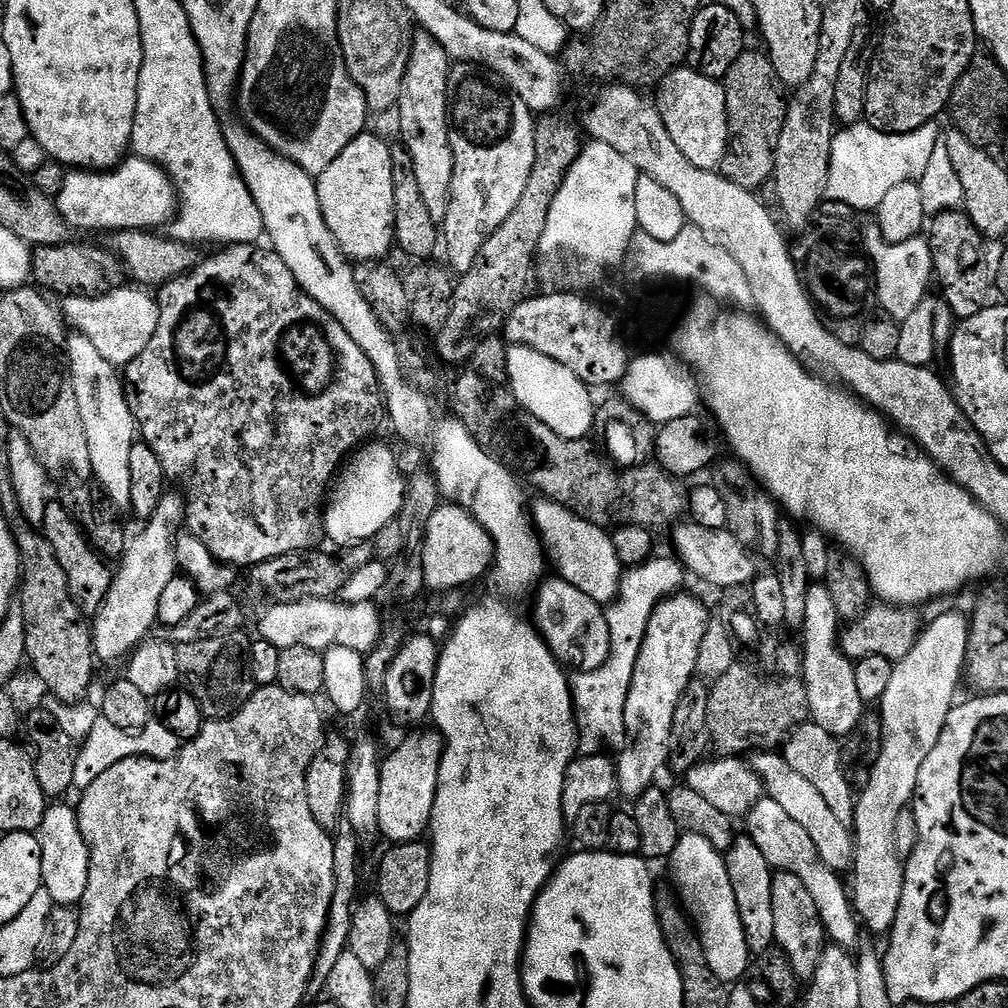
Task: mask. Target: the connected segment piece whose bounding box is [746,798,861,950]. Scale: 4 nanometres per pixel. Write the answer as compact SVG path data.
M767 798L760 799L750 809L746 823L748 823L746 835L754 842L754 846L758 846L758 850L762 850L762 855L766 857L766 862L770 862L772 869L776 872L794 874L805 884L806 890L810 890L829 941L847 950L855 949L861 939L859 938L861 929L851 904L849 891L845 883L843 886L841 882L843 879L839 873L828 868L826 862L822 862L814 842L810 842L810 834L806 834L806 830L802 830L802 826L798 826L798 822L794 822L794 818L790 818L790 814L786 814L786 810L778 806L778 802Z

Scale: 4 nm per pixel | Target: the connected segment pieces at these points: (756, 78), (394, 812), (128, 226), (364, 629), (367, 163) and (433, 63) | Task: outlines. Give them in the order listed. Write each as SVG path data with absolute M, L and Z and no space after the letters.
M745 50L722 77L728 111L728 152L719 171L734 186L760 190L773 179L776 170L776 147L788 116L789 97L784 97L786 85L780 81L772 59L763 51Z
M412 730L408 737L393 750L389 756L385 755L383 757L380 766L380 789L378 790L378 822L380 823L379 835L381 837L385 836L386 839L392 840L393 845L397 844L409 844L412 840L420 840L421 837L429 831L430 825L432 823L432 811L434 810L434 798L436 797L436 791L438 790L438 774L440 773L440 759L444 756L444 738L440 735L439 731L431 730L432 732L416 732L420 730Z
M135 154L107 170L65 171L62 190L54 199L69 229L105 234L163 229L178 207L176 183L164 169Z
M335 599L300 600L296 604L271 605L260 620L259 639L270 642L280 649L290 646L310 646L310 650L325 653L334 646L346 646L361 654L371 652L380 640L382 623L375 603L345 604Z
M365 130L354 137L350 146L326 166L321 176L315 177L318 190L318 202L322 206L322 218L334 234L338 246L352 262L380 262L394 248L394 174L392 173L393 145L387 144L380 136L375 136L371 130Z
M420 30L413 35L412 53L406 70L406 78L402 82L402 94L398 105L400 112L400 136L403 147L410 150L410 158L414 158L414 178L418 178L418 187L422 193L422 199L434 218L437 226L443 225L446 218L446 210L450 210L450 182L454 182L454 154L450 146L450 101L448 98L448 73L450 61L446 50L430 33Z

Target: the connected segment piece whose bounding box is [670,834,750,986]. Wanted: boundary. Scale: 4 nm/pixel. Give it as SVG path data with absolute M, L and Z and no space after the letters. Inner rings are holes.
M684 834L670 858L671 864L671 883L678 889L678 899L700 936L710 970L714 970L725 986L743 981L748 975L750 953L746 946L746 934L742 930L742 918L738 914L738 902L734 898L734 886L730 886L725 857L710 846L706 838L698 838L698 834Z

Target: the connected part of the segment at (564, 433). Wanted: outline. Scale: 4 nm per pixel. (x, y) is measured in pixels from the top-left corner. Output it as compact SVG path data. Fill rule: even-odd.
M509 347L508 350L508 384L516 398L517 405L528 415L546 422L554 434L562 438L585 439L594 428L593 393L587 384L581 382L566 366L538 354L538 350Z

